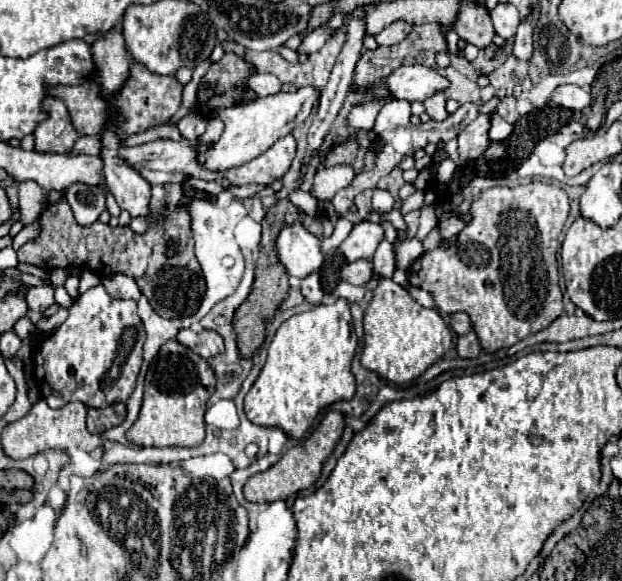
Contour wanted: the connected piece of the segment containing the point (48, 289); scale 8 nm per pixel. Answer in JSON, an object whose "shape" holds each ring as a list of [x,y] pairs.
{"shape":[[[40,286],[40,288],[30,288],[26,292],[26,302],[30,306],[30,310],[42,314],[48,306],[54,304],[54,288],[52,286]]]}

